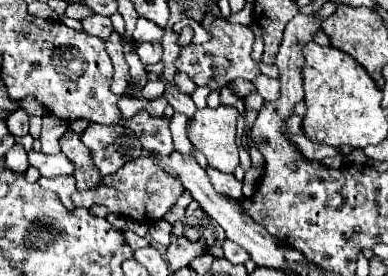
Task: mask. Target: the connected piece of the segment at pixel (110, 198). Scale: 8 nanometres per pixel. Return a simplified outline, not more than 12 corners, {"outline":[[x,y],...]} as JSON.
{"outline":[[147,155],[75,191],[75,207],[107,205],[127,219],[157,221],[183,185]]}

